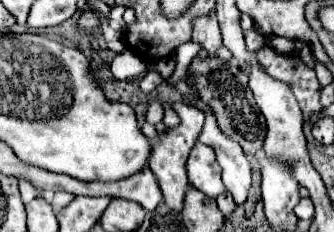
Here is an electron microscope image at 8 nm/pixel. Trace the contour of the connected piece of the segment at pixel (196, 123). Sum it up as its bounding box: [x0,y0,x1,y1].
[149,102,205,212]

